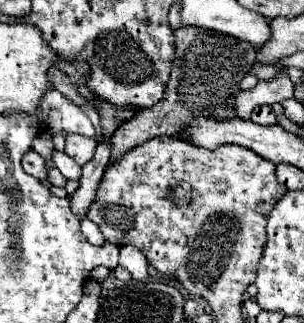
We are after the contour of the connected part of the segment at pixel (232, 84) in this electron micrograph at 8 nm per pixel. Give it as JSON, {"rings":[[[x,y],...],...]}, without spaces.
{"rings":[[[182,25],[174,29],[176,37],[176,59],[172,63],[170,81],[166,85],[164,97],[150,109],[142,109],[136,117],[126,121],[120,129],[116,129],[114,137],[110,139],[112,153],[108,165],[114,165],[126,151],[142,145],[160,135],[174,137],[182,125],[190,125],[194,117],[218,117],[230,119],[236,117],[234,113],[234,95],[240,91],[240,79],[250,73],[252,63],[256,61],[256,49],[230,35],[220,35],[210,29]]]}

